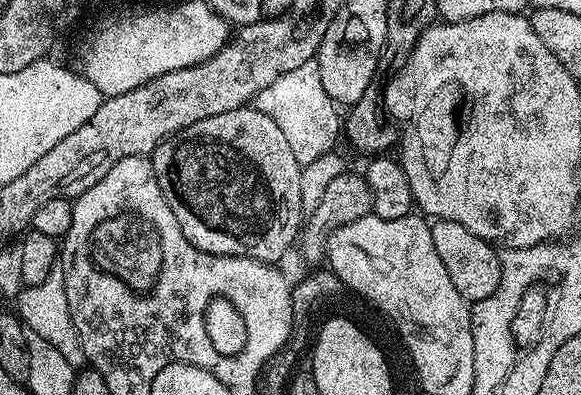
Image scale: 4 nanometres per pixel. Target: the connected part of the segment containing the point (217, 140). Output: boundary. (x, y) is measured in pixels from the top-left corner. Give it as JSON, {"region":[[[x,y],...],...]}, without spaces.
{"region":[[[245,106],[238,110],[226,110],[226,114],[214,114],[214,118],[202,118],[202,122],[194,122],[194,126],[186,126],[180,132],[175,132],[168,139],[163,140],[150,157],[154,166],[154,174],[158,178],[158,186],[162,190],[162,198],[174,210],[174,218],[178,218],[178,226],[184,237],[190,241],[195,248],[202,249],[215,256],[245,256],[251,260],[261,260],[263,264],[275,265],[288,251],[293,251],[298,237],[302,231],[302,193],[299,186],[299,178],[302,165],[294,158],[290,144],[274,119],[262,114],[256,107]]]}

